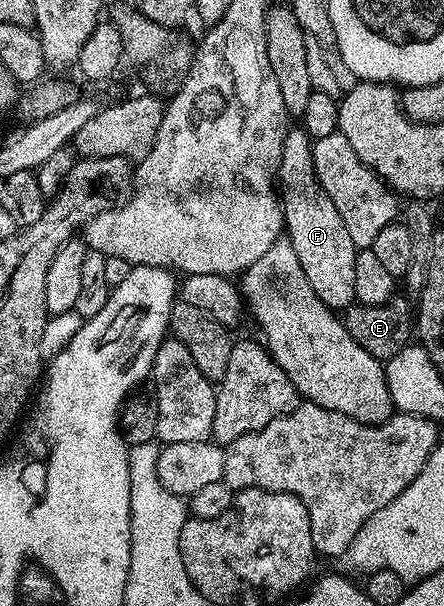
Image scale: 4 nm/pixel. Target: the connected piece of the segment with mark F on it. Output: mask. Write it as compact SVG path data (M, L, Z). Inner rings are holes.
M289 127L282 142L282 162L278 173L278 195L284 210L284 232L294 246L302 274L314 294L326 307L343 310L357 303L354 294L354 258L358 249L350 239L342 214L330 202L330 194L322 190L314 170L312 137L303 127Z

